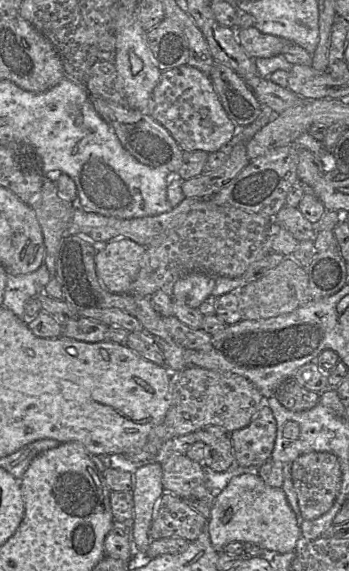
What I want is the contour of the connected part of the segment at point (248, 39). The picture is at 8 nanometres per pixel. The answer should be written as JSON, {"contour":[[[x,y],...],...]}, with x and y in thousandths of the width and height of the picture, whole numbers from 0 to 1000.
{"contour":[[[725,46],[676,53],[676,63],[696,86],[728,103],[802,96],[819,79],[842,77],[802,65],[754,60]]]}

